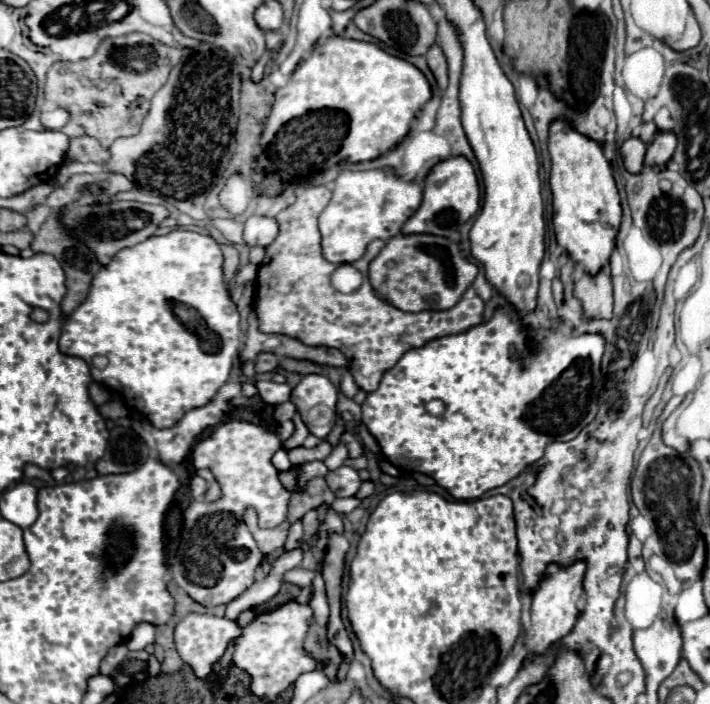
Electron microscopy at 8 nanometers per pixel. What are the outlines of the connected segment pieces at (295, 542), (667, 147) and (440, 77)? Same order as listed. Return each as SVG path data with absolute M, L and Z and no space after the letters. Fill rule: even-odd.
M296 519L296 522L291 526L287 540L284 545L286 551L290 551L300 546L303 535L303 525L301 519Z
M660 131L656 139L648 145L646 165L664 165L676 149L676 135L672 131Z
M432 45L426 53L426 61L438 81L438 87L444 91L448 85L448 63L446 63L446 55L438 45Z

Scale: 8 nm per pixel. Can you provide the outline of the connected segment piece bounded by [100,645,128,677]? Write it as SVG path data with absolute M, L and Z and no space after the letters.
M116 645L116 649L110 649L108 657L104 657L104 661L100 665L100 673L108 675L108 677L114 675L114 671L122 665L126 655L128 655L128 647L126 645Z

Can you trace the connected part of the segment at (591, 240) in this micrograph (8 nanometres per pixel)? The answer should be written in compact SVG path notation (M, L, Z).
M564 119L550 123L548 149L552 157L550 189L558 245L564 247L574 263L584 261L584 265L588 265L588 273L598 273L610 259L622 219L620 197L610 163L598 141L578 133Z

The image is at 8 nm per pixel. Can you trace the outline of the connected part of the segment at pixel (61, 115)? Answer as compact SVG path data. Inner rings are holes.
M54 109L54 111L42 113L42 125L44 125L46 129L52 129L52 131L62 129L62 127L68 123L68 119L70 119L70 115L68 115L68 111L64 111L64 109Z

